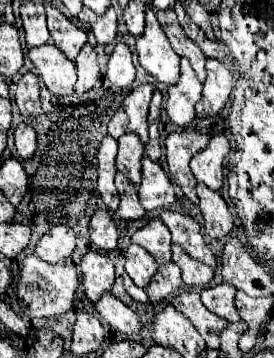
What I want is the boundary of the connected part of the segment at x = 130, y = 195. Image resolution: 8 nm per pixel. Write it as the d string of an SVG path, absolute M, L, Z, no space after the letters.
M117 172L115 176L115 186L117 186L117 192L119 192L119 208L115 210L115 214L123 220L139 220L145 216L145 210L139 202L139 196L137 196L137 188L131 184L131 180L127 176L123 176L121 172Z

